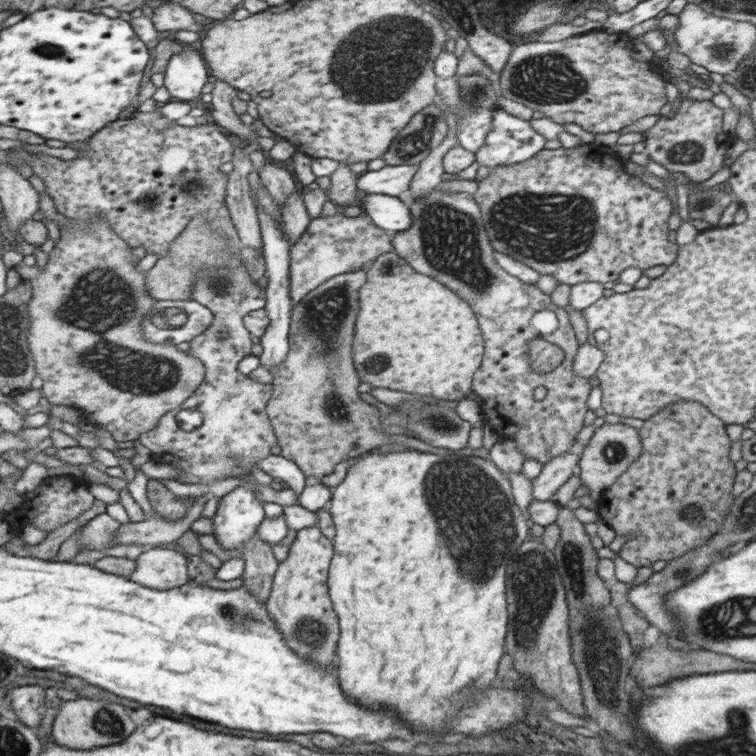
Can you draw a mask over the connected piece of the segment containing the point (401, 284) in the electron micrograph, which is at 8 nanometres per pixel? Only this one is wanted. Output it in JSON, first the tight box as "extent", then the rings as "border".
{"extent":[354,252,484,401],"border":[[[394,252],[381,254],[367,268],[366,284],[360,290],[360,314],[354,334],[354,364],[364,382],[388,386],[410,394],[434,396],[442,401],[460,401],[468,397],[474,372],[484,357],[484,340],[472,308],[440,282],[418,274]]]}

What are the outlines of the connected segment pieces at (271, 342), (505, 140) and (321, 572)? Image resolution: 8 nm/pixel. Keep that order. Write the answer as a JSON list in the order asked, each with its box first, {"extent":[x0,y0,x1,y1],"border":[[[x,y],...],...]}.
[{"extent":[256,205,293,370],"border":[[[260,205],[256,206],[258,212],[258,220],[260,220],[260,232],[262,232],[262,246],[264,246],[263,260],[266,266],[266,275],[268,276],[268,286],[265,288],[265,305],[263,310],[270,320],[267,330],[260,337],[260,345],[262,345],[262,355],[259,362],[262,366],[270,370],[272,366],[279,366],[283,359],[287,357],[290,350],[290,342],[288,335],[291,322],[291,313],[293,303],[290,297],[290,243],[284,239],[278,221]]]},{"extent":[475,108,546,168],"border":[[[494,108],[492,126],[486,134],[484,146],[475,154],[475,160],[488,168],[516,164],[544,149],[546,141],[532,128],[530,120]]]},{"extent":[264,524,338,664],"border":[[[317,524],[298,530],[288,557],[279,563],[268,602],[264,604],[268,613],[286,638],[288,647],[306,658],[320,664],[334,660],[334,650],[338,646],[338,614],[331,602],[328,575],[329,565],[334,556],[333,540],[322,533]]]}]

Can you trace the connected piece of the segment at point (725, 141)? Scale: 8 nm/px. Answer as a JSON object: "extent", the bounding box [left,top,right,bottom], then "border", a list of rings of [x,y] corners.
{"extent":[642,100,733,182],"border":[[[711,100],[678,101],[666,116],[660,116],[656,124],[642,133],[645,152],[651,160],[672,172],[682,172],[692,182],[704,182],[723,167],[726,152],[733,140],[722,128],[724,110],[714,106]]]}

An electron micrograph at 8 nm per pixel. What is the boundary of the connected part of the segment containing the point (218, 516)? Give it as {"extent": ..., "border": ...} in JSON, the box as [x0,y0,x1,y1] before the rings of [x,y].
{"extent":[213,486,266,550],"border":[[[238,486],[219,499],[213,516],[214,536],[225,550],[242,550],[266,518],[263,503],[248,486]]]}

